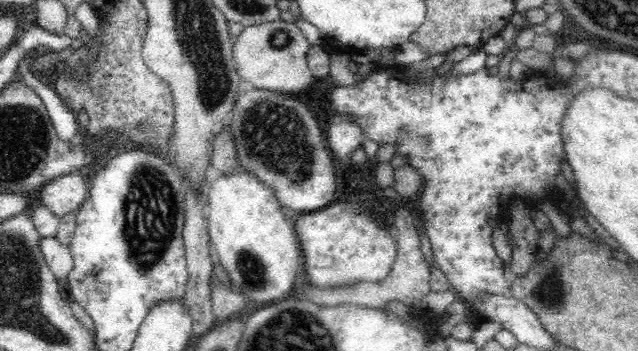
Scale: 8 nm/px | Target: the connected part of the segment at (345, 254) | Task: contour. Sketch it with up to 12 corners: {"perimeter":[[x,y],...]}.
{"perimeter":[[366,202],[299,213],[294,230],[314,286],[380,282],[396,241]]}

